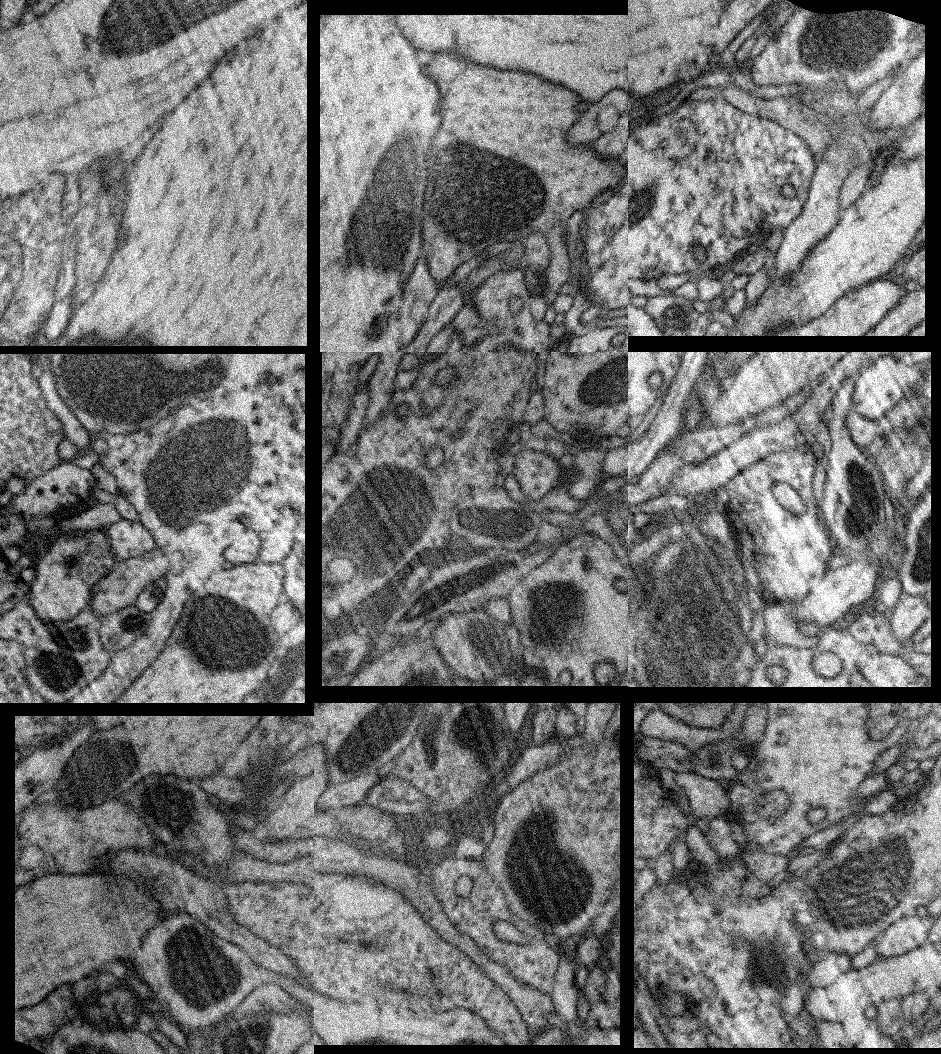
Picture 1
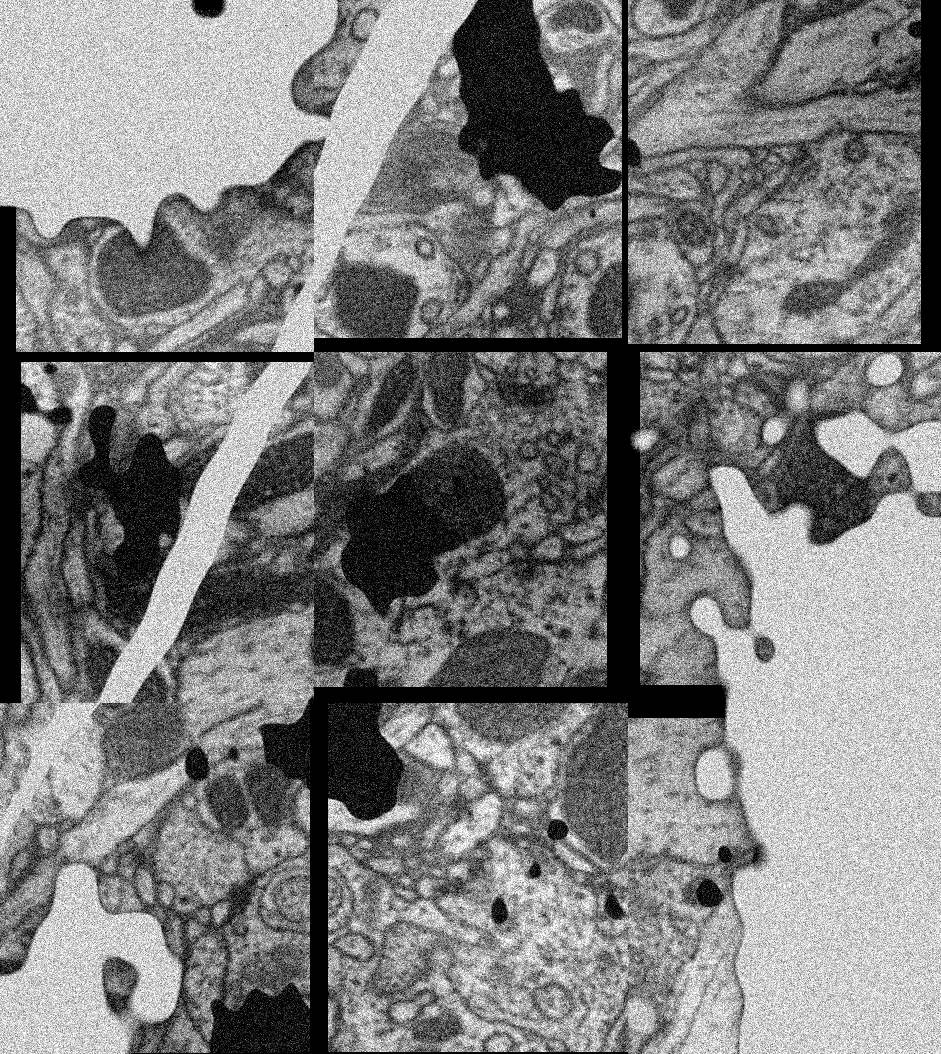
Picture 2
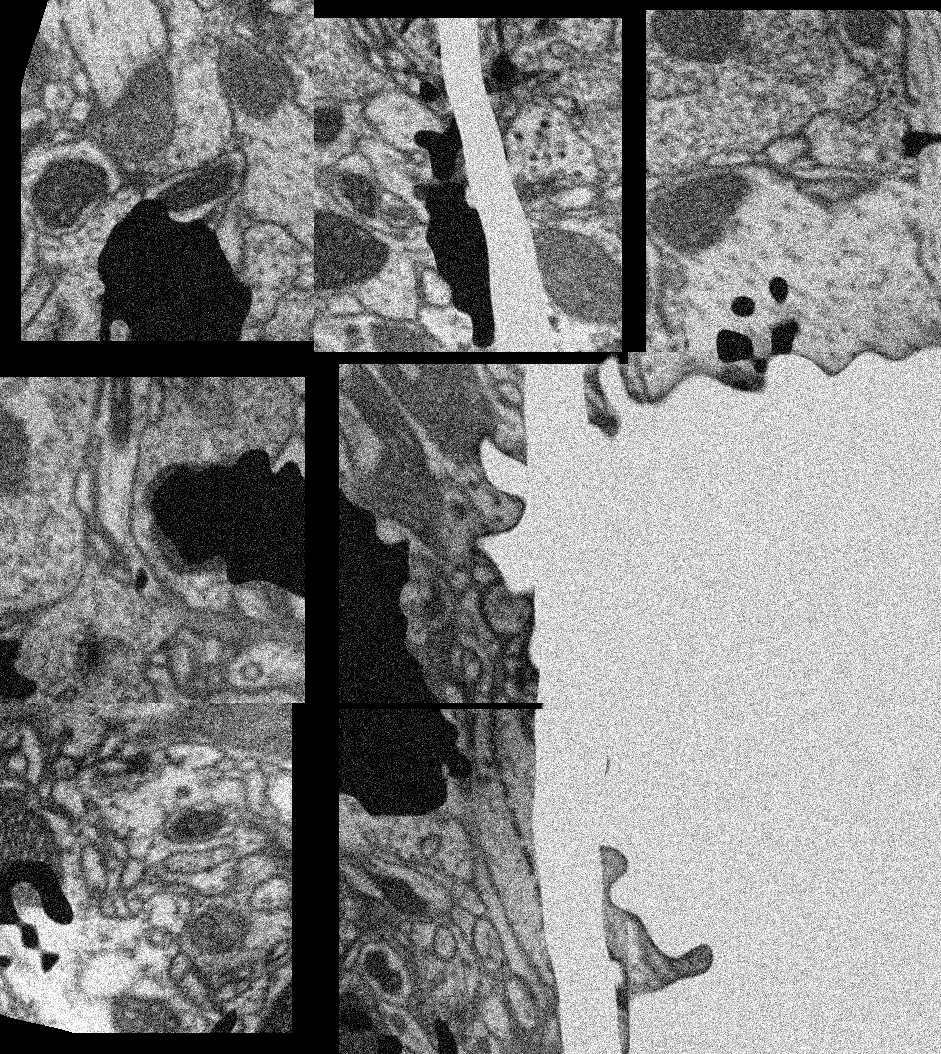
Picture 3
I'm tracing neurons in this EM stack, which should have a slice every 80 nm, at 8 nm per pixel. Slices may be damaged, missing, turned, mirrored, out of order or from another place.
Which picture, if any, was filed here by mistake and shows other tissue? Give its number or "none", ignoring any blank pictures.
none

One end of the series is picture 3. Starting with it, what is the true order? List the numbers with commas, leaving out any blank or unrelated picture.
3, 1, 2

